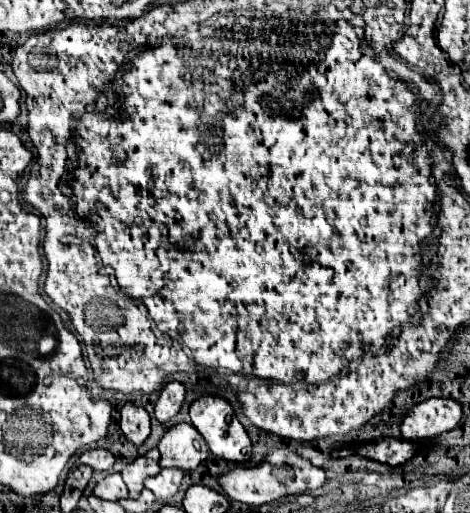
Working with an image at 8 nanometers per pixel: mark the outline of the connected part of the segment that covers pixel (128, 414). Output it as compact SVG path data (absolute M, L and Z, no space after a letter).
M127 401L121 407L119 425L121 425L123 435L135 445L141 445L149 437L149 413L141 405Z

